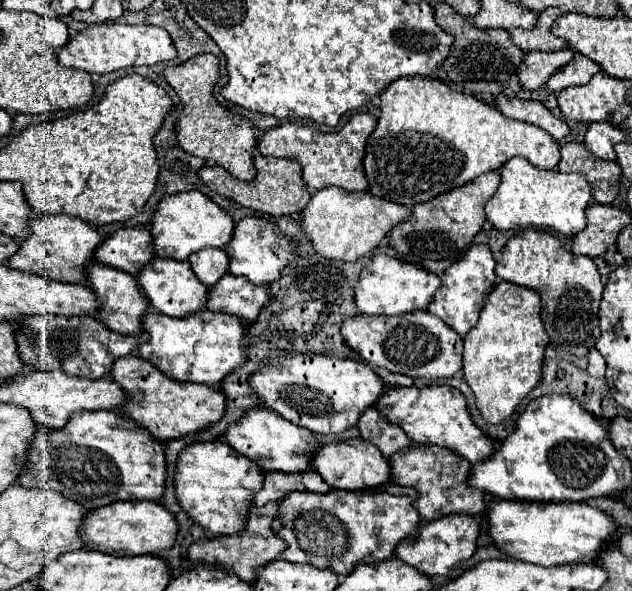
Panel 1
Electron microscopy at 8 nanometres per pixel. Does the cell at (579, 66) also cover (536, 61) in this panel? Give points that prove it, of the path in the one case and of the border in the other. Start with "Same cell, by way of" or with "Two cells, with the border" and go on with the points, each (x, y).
Two cells, with the border (545, 86), (557, 70), (560, 70), (564, 65), (572, 61), (575, 52)

